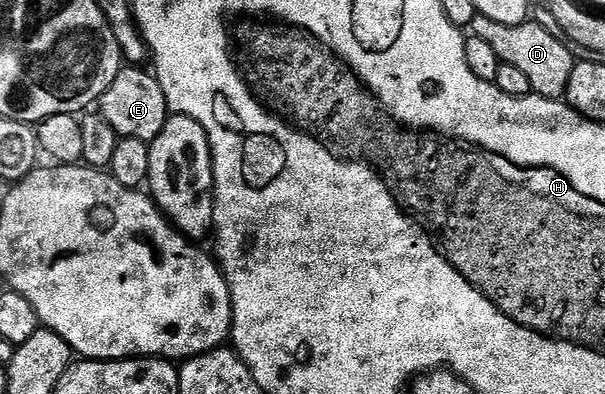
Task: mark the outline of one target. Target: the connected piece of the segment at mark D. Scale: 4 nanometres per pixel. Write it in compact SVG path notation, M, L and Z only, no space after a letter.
M477 16L473 19L471 32L495 49L502 64L515 66L522 71L530 79L536 95L548 100L561 100L567 90L567 82L571 82L571 70L575 63L574 49L552 27L544 28L541 24L533 23L503 26L503 22L491 22L491 18Z

